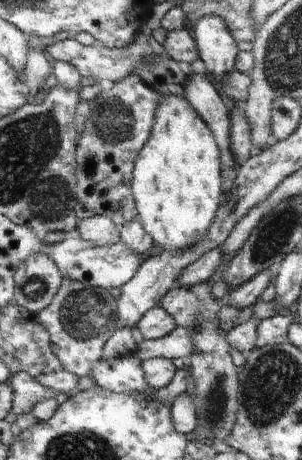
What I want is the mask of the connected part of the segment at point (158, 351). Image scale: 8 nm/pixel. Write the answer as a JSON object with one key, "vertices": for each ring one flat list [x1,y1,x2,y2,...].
{"vertices":[[178,327,173,333,161,339,145,339,137,344,134,354,142,362,156,357,164,357,168,360,182,358,188,361,193,350,194,330,187,327]]}

